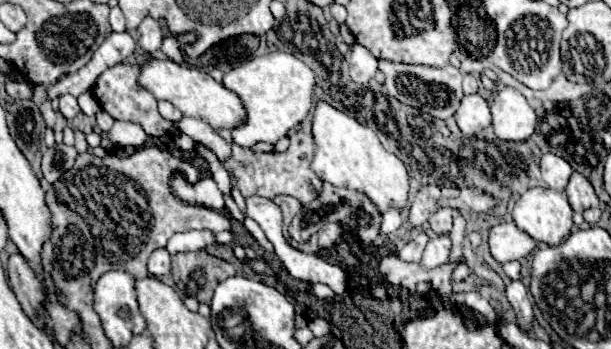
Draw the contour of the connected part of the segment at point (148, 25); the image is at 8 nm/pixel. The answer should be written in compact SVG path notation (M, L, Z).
M146 17L146 19L140 23L140 27L138 27L138 35L140 35L140 39L138 39L140 47L146 49L148 53L156 53L156 51L160 49L162 39L164 39L158 21L152 19L152 17Z

